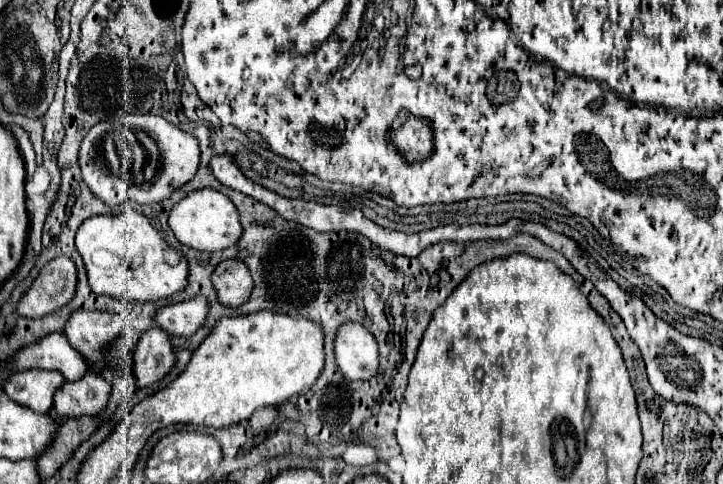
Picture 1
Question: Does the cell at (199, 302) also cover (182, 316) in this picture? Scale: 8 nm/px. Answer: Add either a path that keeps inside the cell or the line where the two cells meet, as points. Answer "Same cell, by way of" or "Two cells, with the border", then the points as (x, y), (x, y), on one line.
Same cell, by way of (179, 312)

